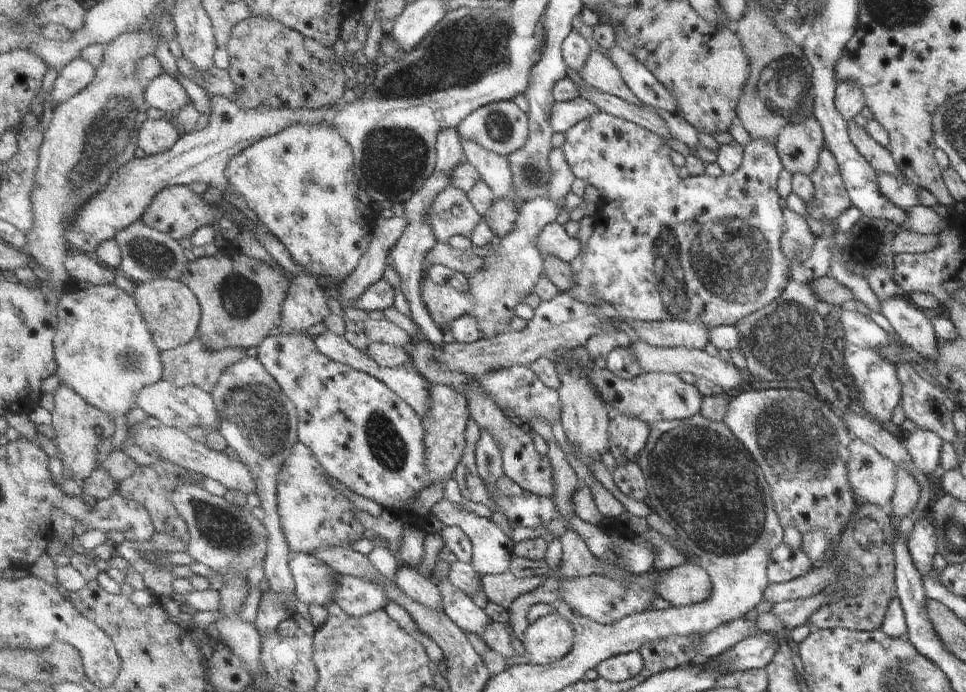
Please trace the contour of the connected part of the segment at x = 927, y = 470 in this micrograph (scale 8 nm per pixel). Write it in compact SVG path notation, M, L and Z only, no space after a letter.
M917 428L911 434L906 433L903 442L913 466L923 470L923 474L931 474L937 468L941 444L943 444L939 436Z

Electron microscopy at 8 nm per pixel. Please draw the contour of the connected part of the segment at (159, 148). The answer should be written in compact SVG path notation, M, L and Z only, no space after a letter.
M166 118L148 119L141 128L139 146L147 155L157 155L171 150L180 138L177 127Z

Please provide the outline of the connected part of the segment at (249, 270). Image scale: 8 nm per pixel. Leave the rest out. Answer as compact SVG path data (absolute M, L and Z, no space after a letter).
M217 253L196 257L189 262L180 281L193 290L200 302L202 319L199 336L205 346L211 350L258 348L265 338L276 332L283 324L281 314L290 289L290 280L283 271L280 265L270 266L242 254L229 258Z

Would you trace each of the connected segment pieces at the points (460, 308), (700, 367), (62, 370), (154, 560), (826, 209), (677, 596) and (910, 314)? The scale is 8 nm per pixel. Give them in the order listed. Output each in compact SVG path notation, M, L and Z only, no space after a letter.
M545 197L527 201L520 208L521 216L515 224L515 230L507 234L505 238L499 238L495 254L483 256L485 264L479 274L467 276L469 290L459 292L451 286L435 284L429 277L423 276L421 280L421 298L425 300L427 308L433 316L442 314L443 318L454 321L469 314L477 320L483 338L495 338L499 334L511 331L511 318L515 316L515 308L523 303L523 300L534 292L537 282L546 274L545 259L537 248L537 236L541 230L557 220L559 213L564 211L563 204L557 204Z
M637 341L627 347L627 350L633 350L633 357L639 362L641 370L643 372L662 372L662 373L675 373L679 372L690 372L695 377L703 378L709 382L713 382L723 389L725 393L728 390L733 390L737 388L743 380L750 380L751 375L743 370L742 376L741 372L735 368L733 363L723 362L721 358L710 356L703 350L685 348L685 347L675 347L675 348L659 348L653 346L647 342Z
M73 278L61 294L58 318L60 326L54 344L59 368L51 378L57 380L58 387L68 385L81 394L86 402L117 418L124 416L131 409L139 408L137 396L141 394L141 390L163 380L165 368L161 360L162 352L157 348L157 342L149 332L148 323L145 322L133 294L127 294L115 284L93 285Z
M125 540L114 554L128 561L133 570L142 576L145 586L155 599L167 596L179 600L171 586L171 582L179 578L171 571L177 564L169 562L167 551L157 549L153 540Z
M824 146L819 150L815 170L808 175L813 185L811 202L803 205L809 217L818 222L829 222L837 233L837 216L851 206L845 192L837 163Z
M691 562L664 570L655 582L657 596L673 607L690 609L692 604L702 603L712 596L712 584L708 574Z
M893 296L879 300L879 313L889 322L901 342L923 356L937 360L937 342L927 317L907 297Z

